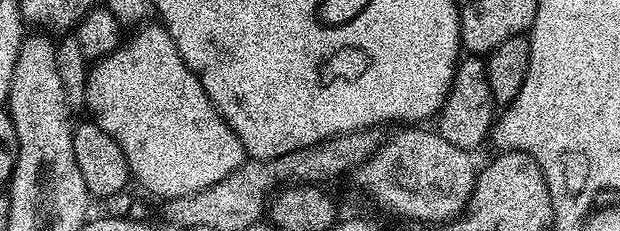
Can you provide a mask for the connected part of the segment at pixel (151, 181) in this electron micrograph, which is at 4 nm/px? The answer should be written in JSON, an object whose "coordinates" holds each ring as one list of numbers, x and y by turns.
{"coordinates":[[144,24,135,32,121,41,120,47,114,52,104,55,102,58,95,59,91,63,88,79,85,82,85,100,83,105,88,108,91,121,98,124,98,128,102,128,102,132,106,132,106,136,110,136,118,144,118,148,122,148,122,152,126,156,126,164,128,165,128,173,133,179,136,178,149,190,152,194,157,194,160,200,169,198,181,198,182,196,190,196,199,190,210,188,214,184,218,184,218,180,222,180,226,176,230,176,230,172,234,172,234,168,238,168,246,160,246,155,242,144,238,140,238,136,234,136,234,132,226,124,226,120,212,106,212,101,206,96,206,92,202,88,202,84,198,80,198,76,194,72,190,72,190,68,186,68,186,64,182,60,182,56,178,52,178,44,174,44,174,40,170,40,170,32,166,32,163,24]]}

